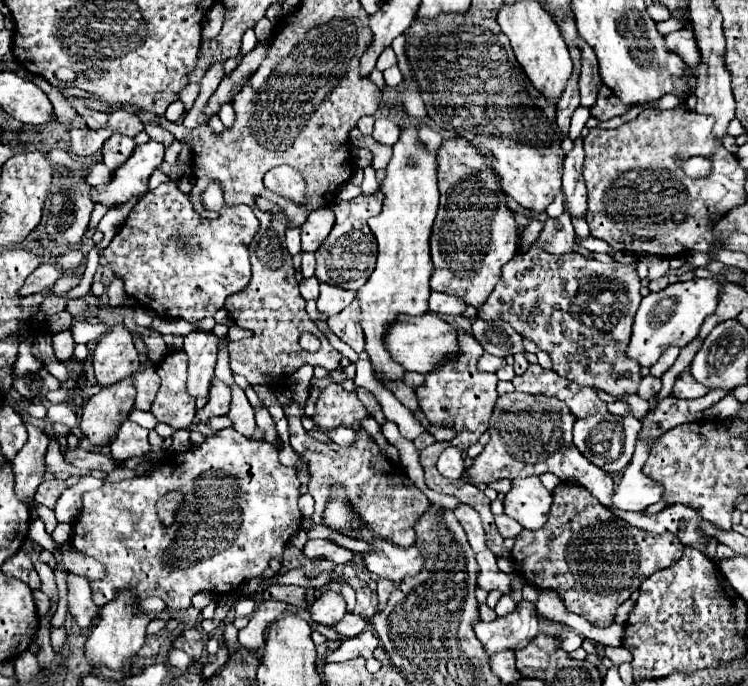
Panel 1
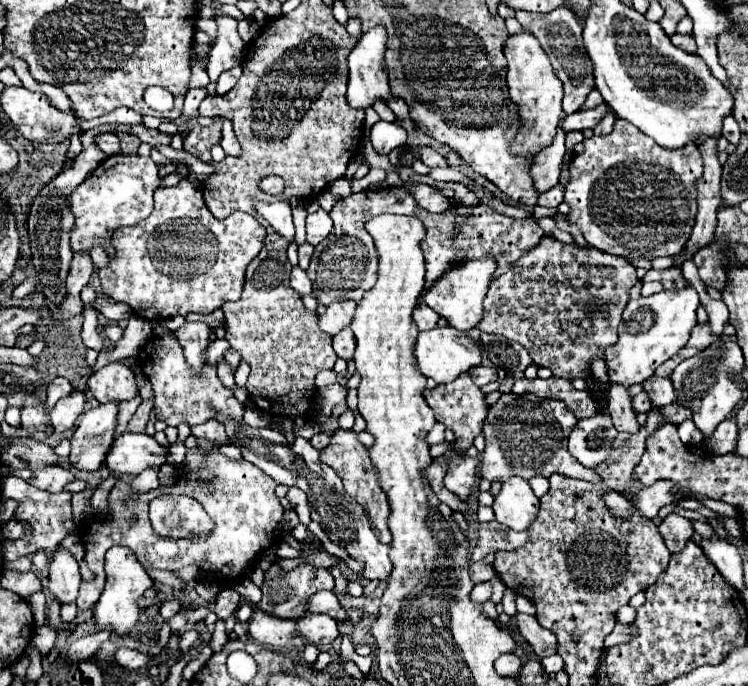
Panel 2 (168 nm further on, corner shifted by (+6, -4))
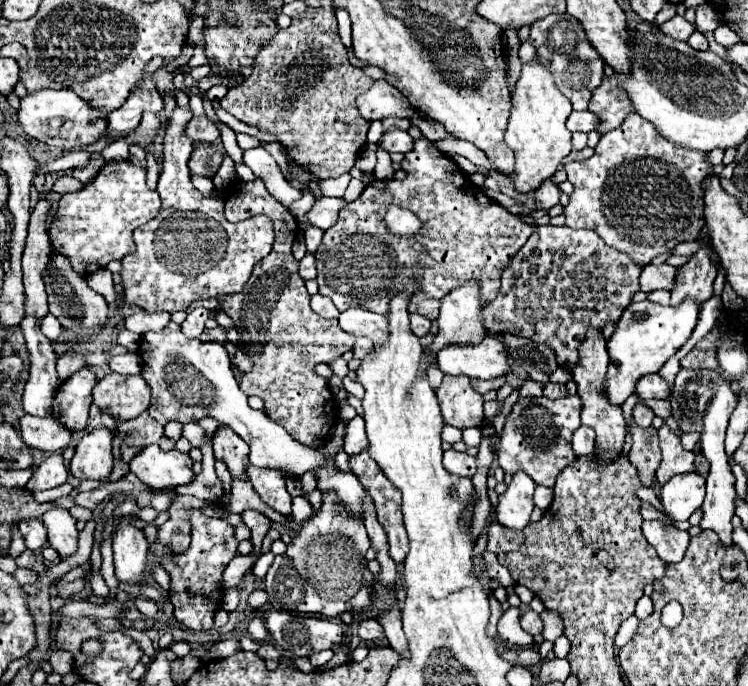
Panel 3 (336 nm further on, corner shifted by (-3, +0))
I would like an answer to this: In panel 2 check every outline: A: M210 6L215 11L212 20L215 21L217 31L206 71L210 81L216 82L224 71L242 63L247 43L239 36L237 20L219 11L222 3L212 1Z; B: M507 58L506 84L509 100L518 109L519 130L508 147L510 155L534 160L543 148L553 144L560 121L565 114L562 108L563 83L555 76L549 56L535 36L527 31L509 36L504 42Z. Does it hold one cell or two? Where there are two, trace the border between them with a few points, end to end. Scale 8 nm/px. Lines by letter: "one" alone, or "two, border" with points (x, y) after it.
A: one
B: one

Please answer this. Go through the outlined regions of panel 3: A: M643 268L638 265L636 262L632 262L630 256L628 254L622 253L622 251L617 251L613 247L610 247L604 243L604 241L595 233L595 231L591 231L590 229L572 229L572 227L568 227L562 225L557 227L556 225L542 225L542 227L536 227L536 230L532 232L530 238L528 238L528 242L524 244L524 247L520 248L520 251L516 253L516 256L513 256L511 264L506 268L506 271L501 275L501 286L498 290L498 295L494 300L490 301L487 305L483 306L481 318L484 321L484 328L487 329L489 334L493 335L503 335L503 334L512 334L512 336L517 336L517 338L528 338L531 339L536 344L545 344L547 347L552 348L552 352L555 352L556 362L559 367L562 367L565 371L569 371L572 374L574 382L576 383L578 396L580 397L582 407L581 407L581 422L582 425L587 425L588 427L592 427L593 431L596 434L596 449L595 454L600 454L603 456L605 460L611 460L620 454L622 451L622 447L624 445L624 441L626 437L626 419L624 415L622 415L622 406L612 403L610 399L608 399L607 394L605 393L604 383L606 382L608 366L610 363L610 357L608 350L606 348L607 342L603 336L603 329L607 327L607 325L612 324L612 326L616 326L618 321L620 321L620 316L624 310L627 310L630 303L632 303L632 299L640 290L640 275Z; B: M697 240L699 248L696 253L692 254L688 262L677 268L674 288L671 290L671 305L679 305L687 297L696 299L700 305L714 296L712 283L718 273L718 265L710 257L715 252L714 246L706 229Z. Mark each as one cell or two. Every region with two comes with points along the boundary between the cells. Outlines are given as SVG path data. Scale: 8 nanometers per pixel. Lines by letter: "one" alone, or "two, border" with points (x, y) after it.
A: two, border (601, 332), (592, 327), (584, 335), (571, 372)
B: one

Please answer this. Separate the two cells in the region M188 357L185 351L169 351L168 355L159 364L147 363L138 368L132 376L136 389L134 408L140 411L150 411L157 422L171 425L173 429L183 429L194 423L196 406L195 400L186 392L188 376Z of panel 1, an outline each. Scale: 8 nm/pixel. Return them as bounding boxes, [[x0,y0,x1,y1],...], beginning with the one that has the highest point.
[[150,351,196,429],[132,363,160,411]]

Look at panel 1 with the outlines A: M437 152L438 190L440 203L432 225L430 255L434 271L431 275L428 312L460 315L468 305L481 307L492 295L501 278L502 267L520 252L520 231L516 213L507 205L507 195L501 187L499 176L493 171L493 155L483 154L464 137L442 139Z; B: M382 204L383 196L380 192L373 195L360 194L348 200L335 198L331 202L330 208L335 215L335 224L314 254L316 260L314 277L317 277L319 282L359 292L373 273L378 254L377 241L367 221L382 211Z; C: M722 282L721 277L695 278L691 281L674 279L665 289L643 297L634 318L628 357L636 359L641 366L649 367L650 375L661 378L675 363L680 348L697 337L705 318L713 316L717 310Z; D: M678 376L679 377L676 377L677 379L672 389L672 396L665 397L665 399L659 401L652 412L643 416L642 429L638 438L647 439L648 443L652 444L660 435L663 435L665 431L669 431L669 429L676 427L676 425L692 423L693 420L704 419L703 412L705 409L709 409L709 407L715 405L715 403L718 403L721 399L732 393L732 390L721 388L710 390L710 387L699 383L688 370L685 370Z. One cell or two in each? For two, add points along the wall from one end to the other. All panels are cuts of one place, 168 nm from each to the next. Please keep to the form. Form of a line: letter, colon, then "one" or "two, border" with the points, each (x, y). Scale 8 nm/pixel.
A: two, border (431, 290), (457, 295), (468, 304)
B: one
C: two, border (679, 348), (675, 345), (668, 346), (650, 367)
D: two, border (710, 390), (696, 399), (671, 396)

